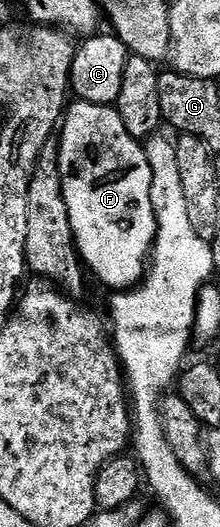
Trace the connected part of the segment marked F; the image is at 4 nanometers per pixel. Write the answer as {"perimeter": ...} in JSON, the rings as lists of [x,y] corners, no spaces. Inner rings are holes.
{"perimeter":[[[78,100],[66,107],[57,141],[59,175],[65,204],[69,208],[75,249],[90,273],[92,270],[105,285],[112,286],[112,291],[122,292],[143,276],[155,242],[156,220],[151,196],[153,172],[149,168],[144,143],[125,128],[115,106],[94,106]]]}

